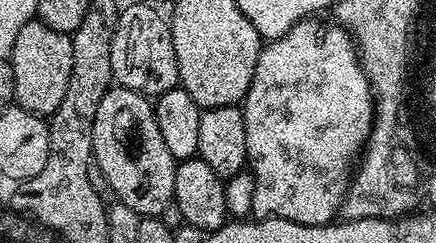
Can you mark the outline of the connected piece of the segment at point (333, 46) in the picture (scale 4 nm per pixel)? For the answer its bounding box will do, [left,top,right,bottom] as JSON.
[243,18,375,226]

